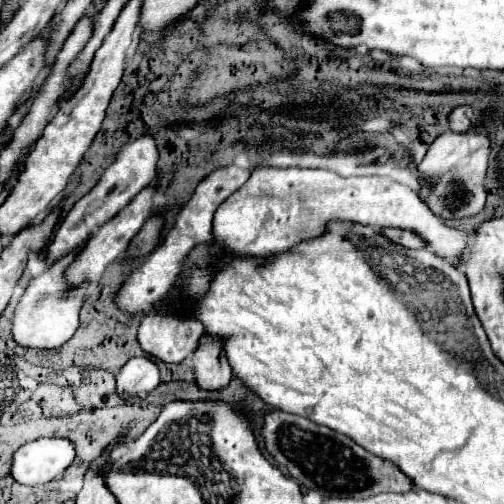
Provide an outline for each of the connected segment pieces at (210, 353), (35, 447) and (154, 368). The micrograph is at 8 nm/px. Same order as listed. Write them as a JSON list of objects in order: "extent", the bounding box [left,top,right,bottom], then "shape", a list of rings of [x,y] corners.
[{"extent":[193,333,231,391],"shape":[[[203,333],[199,339],[199,347],[193,357],[193,369],[197,375],[197,383],[201,389],[219,391],[229,385],[231,381],[231,365],[225,361],[225,349],[217,337],[209,337],[209,333]]]},{"extent":[13,437,75,487],"shape":[[[49,437],[25,443],[13,457],[13,479],[37,487],[63,475],[75,459],[75,445],[65,437]]]},{"extent":[117,359,161,397],"shape":[[[129,359],[117,375],[117,391],[129,397],[143,397],[161,383],[159,365],[153,359]]]}]

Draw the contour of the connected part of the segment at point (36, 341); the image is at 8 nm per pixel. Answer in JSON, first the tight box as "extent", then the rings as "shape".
{"extent":[13,243,93,349],"shape":[[[85,243],[79,245],[77,249],[73,249],[71,253],[67,253],[65,257],[61,257],[59,261],[55,261],[55,263],[53,263],[51,267],[47,267],[39,277],[31,279],[31,283],[29,283],[25,295],[21,297],[21,301],[19,301],[19,305],[17,305],[17,309],[15,309],[15,319],[13,319],[13,339],[15,339],[19,345],[23,345],[23,347],[39,347],[39,349],[53,349],[53,347],[61,347],[61,345],[63,345],[67,339],[71,339],[73,333],[77,331],[77,327],[79,327],[79,309],[81,309],[81,305],[83,305],[83,299],[87,297],[89,287],[93,285],[93,283],[89,283],[89,281],[83,281],[81,285],[71,285],[69,279],[67,279],[67,269],[69,269],[71,261],[77,259],[77,255],[81,253],[81,247],[85,247]]]}

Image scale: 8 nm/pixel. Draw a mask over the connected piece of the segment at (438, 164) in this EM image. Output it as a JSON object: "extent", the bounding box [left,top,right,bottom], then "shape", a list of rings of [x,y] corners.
{"extent":[415,127,489,221],"shape":[[[477,127],[463,135],[461,133],[439,135],[425,153],[425,157],[415,167],[421,177],[421,185],[417,189],[419,197],[441,221],[465,219],[477,215],[483,209],[487,197],[483,187],[487,157],[489,157],[489,137],[483,127]]]}

